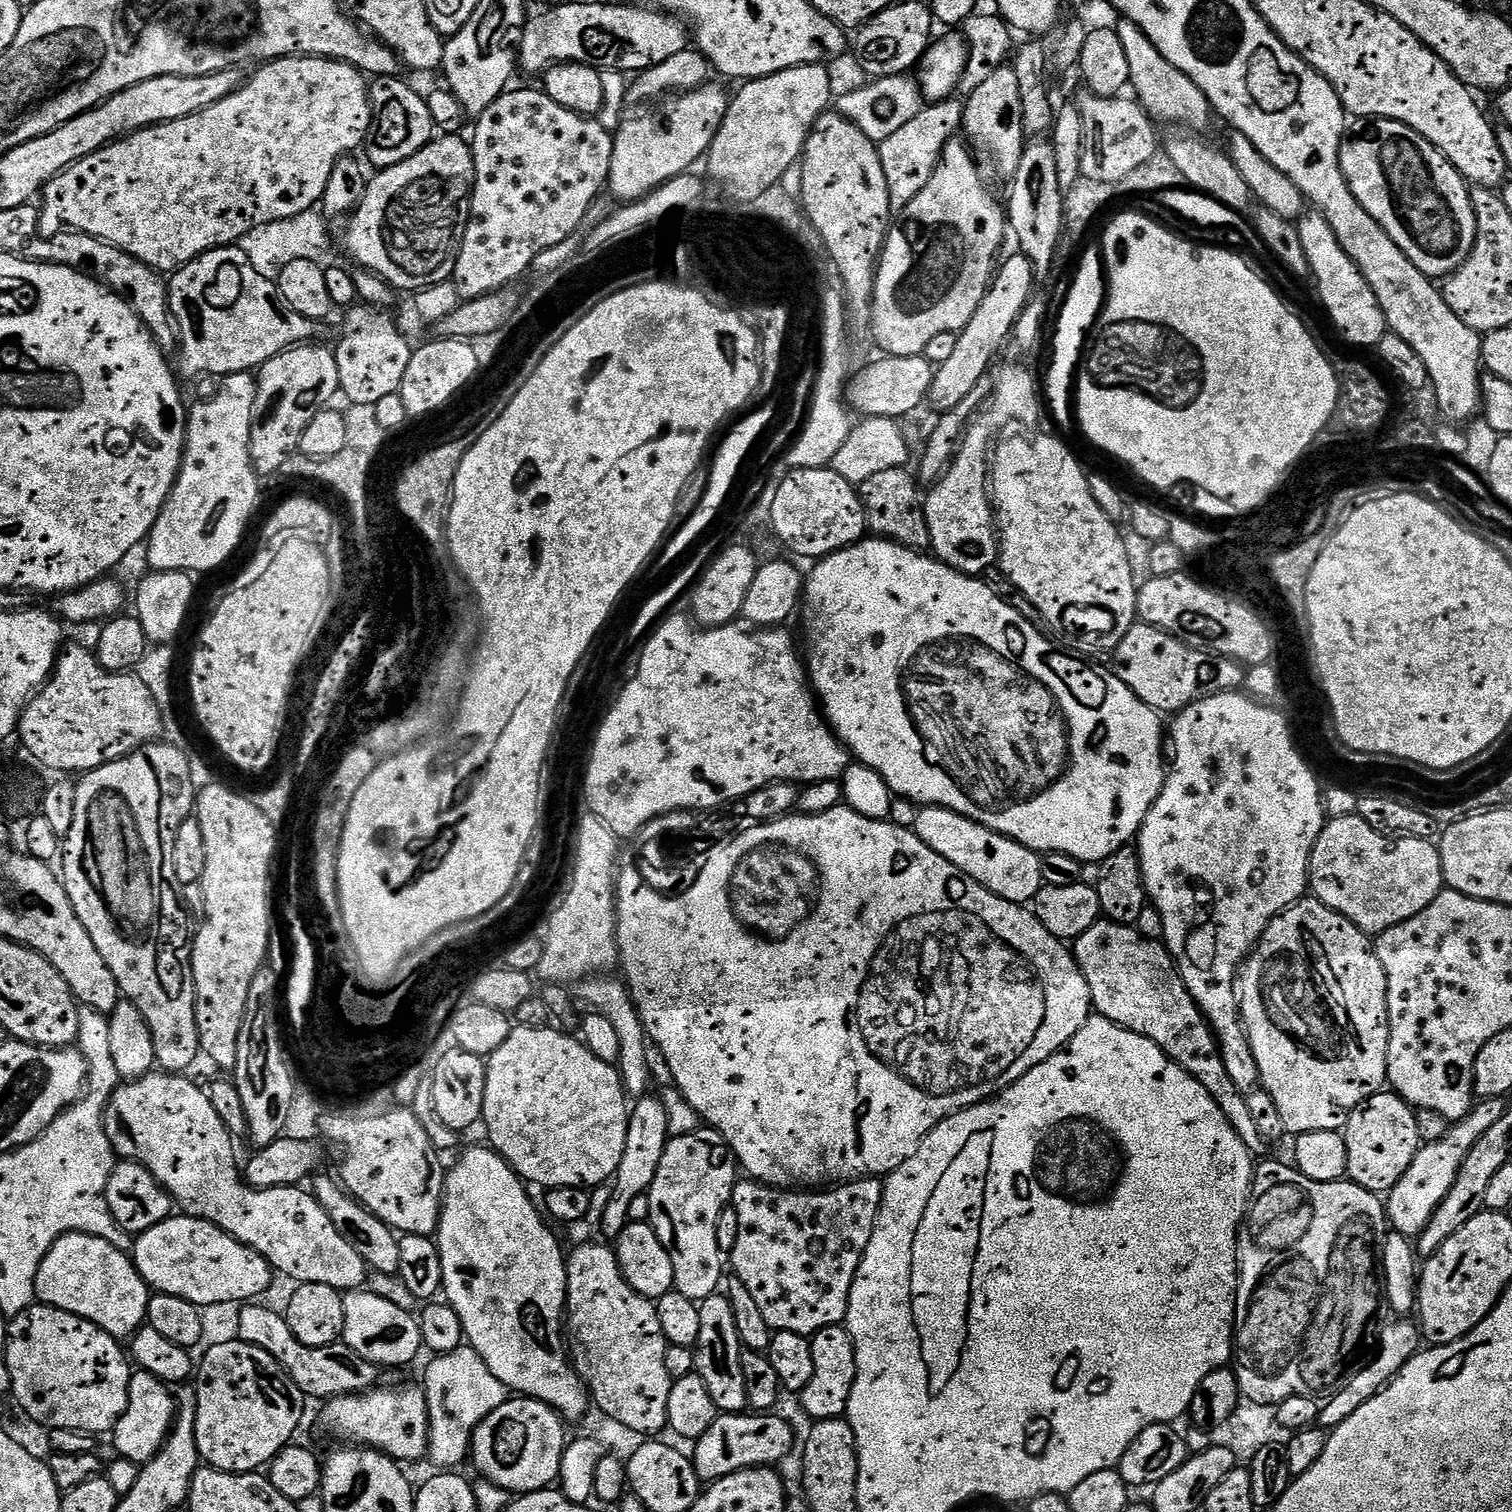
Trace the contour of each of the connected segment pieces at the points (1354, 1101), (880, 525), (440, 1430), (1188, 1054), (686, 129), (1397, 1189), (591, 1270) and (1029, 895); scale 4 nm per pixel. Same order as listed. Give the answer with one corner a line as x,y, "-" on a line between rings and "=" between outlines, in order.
1305,898
1272,919
1268,929
1260,935
1260,941
1248,953
1248,958
1238,973
1238,1007
1240,1019
1244,1022
1244,1032
1250,1042
1252,1057
1254,1062
1258,1062
1260,1084
1263,1091
1268,1092
1270,1098
1274,1098
1274,1106
1278,1106
1278,1114
1282,1118
1285,1133
1297,1137
1318,1130
1340,1132
1348,1122
1348,1115
1363,1100
1369,1100
1375,1092
1385,1087
1388,1078
1388,1043
1390,1042
1386,970
1382,962
1378,962
1378,954
1369,933
1363,932
1357,924
1350,922
1333,908
1327,908
1321,900
=
907,467
882,470
858,485
858,491
860,500
864,503
869,529
877,537
894,540
897,544
905,544
907,548
924,550
931,545
932,539
924,513
922,492
920,496
921,485
917,477
913,473
912,477
908,471
=
461,1346
458,1350
441,1352
431,1357
432,1361
428,1364
428,1369
424,1372
422,1387
424,1397
428,1403
428,1455
429,1461
433,1460
440,1470
456,1470
463,1460
469,1459
472,1451
472,1434
476,1427
498,1406
502,1406
510,1398
510,1390
494,1374
490,1374
490,1366
482,1362
482,1358
471,1346
=
1104,918
1100,923
1090,926
1086,934
1075,940
1074,955
1077,966
1086,978
1086,986
1090,986
1093,1009
1119,1028
1125,1028
1134,1034
1142,1034
1142,1038
1150,1038
1150,1042
1154,1042
1174,1063
1182,1066
1182,1070
1192,1075
1204,1087
1206,1094
1210,1094
1210,1098
1218,1102
1218,1110
1226,1114
1230,1126
1242,1138
1248,1151
1253,1154
1259,1153
1262,1141
1258,1134
1258,1126
1254,1126
1254,1122
1250,1119
1247,1095
1240,1092
1238,1086
1234,1086
1230,1073
1226,1070
1226,1062
1222,1062
1220,1044
1216,1041
1212,1026
1200,1013
1200,1008
1194,1002
1190,990
1186,990
1180,971
1176,969
1176,959
1169,954
1163,943
1144,937
1138,928
1131,924
1114,924
=
709,82
701,88
693,88
690,92
669,95
653,112
645,116
632,116
620,128
620,133
615,133
612,142
612,157
610,158
610,174
606,185
607,191
613,192
620,202
640,200
643,196
659,188
667,180
676,176
683,176
696,163
707,157
709,148
712,147
714,138
722,126
728,113
730,103
729,93
724,93
715,82
=
1500,1098
1481,1099
1471,1112
1449,1127
1448,1133
1441,1140
1421,1147
1414,1162
1410,1162
1410,1170
1402,1174
1402,1178
1386,1196
1388,1223
1395,1231
1409,1238
1419,1237
1430,1222
1434,1210
1438,1210
1446,1194
1450,1194
1458,1178
1458,1170
1478,1142
1478,1138
1482,1138
1482,1134
1486,1134
1486,1130
1490,1130
1490,1126
1494,1126
1494,1122
1498,1122
1498,1118
1504,1116
1506,1111
1504,1103
1505,1101
=
599,1243
580,1244
566,1256
566,1344
570,1349
570,1359
597,1409
645,1438
652,1438
655,1432
668,1428
668,1403
674,1383
670,1374
666,1374
668,1339
662,1334
662,1322
658,1322
655,1303
630,1287
622,1274
615,1251
607,1243
=
924,806
917,812
920,813
916,816
916,824
914,823
916,836
922,838
922,842
926,842
926,846
930,846
930,850
934,850
934,854
942,854
942,858
946,858
946,862
958,866
958,870
962,870
967,876
974,878
982,886
986,886
986,890
990,890
998,898
1006,898
1021,906
1035,901
1038,890
1044,884
1040,865
1041,857
1037,853
1022,846
1016,840
1006,838
962,814
950,811
949,808

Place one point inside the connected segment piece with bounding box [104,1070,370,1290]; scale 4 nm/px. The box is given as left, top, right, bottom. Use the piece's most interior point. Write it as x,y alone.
167,1123

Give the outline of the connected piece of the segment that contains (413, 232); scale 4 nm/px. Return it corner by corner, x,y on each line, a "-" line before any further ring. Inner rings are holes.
444,134
439,138
429,140
426,147
418,150
418,154
414,154
409,160
379,169
375,173
376,177
373,175
369,179
362,202
347,221
348,233
344,240
348,243
349,254
360,263
357,265
363,271
381,276
401,293
415,294
421,288
429,288
441,284
443,280
452,279
452,271
458,262
462,238
466,234
472,213
476,171
471,143
456,134

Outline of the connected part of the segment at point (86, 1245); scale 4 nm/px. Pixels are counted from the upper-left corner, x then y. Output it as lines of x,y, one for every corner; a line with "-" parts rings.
67,1232
60,1236
54,1246
50,1246
36,1275
36,1300
39,1303
49,1304
52,1308
66,1310
78,1318
88,1320
121,1342
131,1341
132,1337
145,1327
149,1295
148,1285
141,1278
135,1263
125,1253
119,1252
101,1236
87,1236
85,1232

